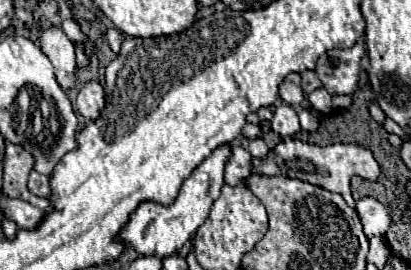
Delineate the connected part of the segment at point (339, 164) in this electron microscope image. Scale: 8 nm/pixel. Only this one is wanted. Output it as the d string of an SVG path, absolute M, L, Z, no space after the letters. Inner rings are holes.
M287 139L277 145L277 151L269 151L267 157L263 157L263 159L253 157L251 173L259 173L259 175L267 175L267 177L287 175L291 179L301 179L311 185L317 185L327 191L335 191L335 193L343 195L347 205L355 207L355 199L351 197L351 183L349 183L351 177L359 175L363 179L377 179L381 169L379 169L379 163L375 161L373 153L355 143L349 143L349 145L335 143L329 147L319 147L319 145L303 143L299 139Z

